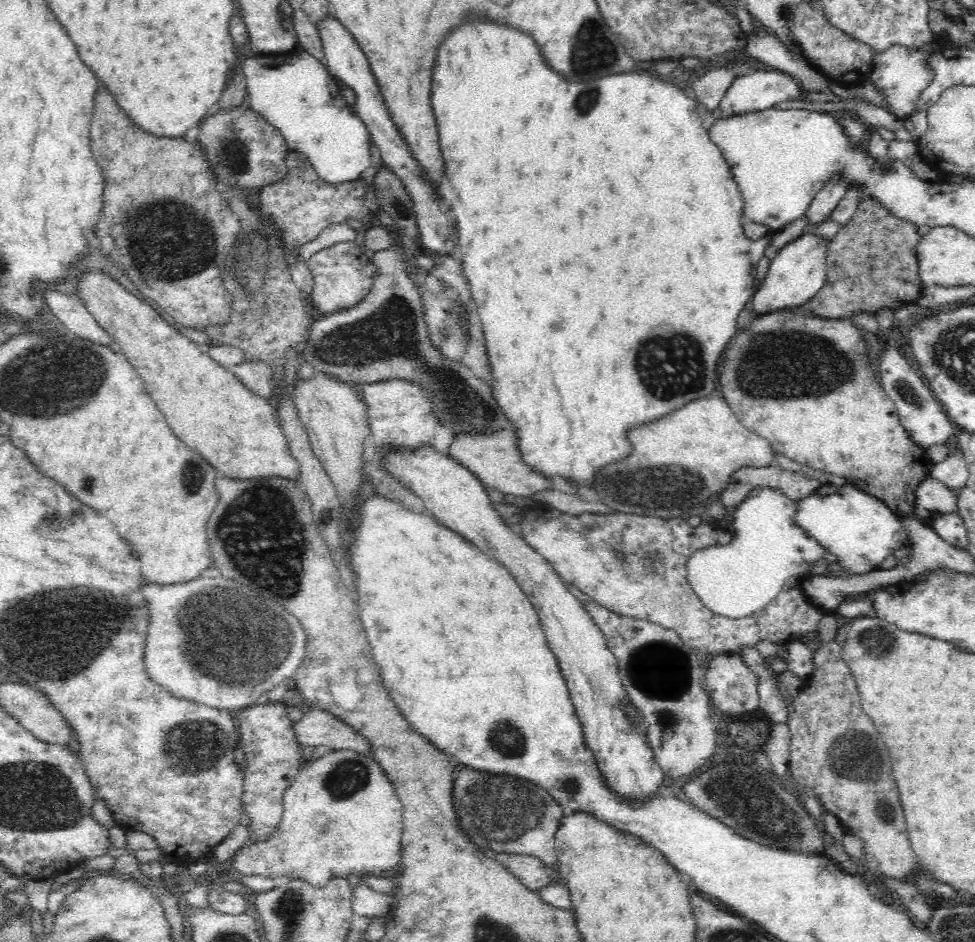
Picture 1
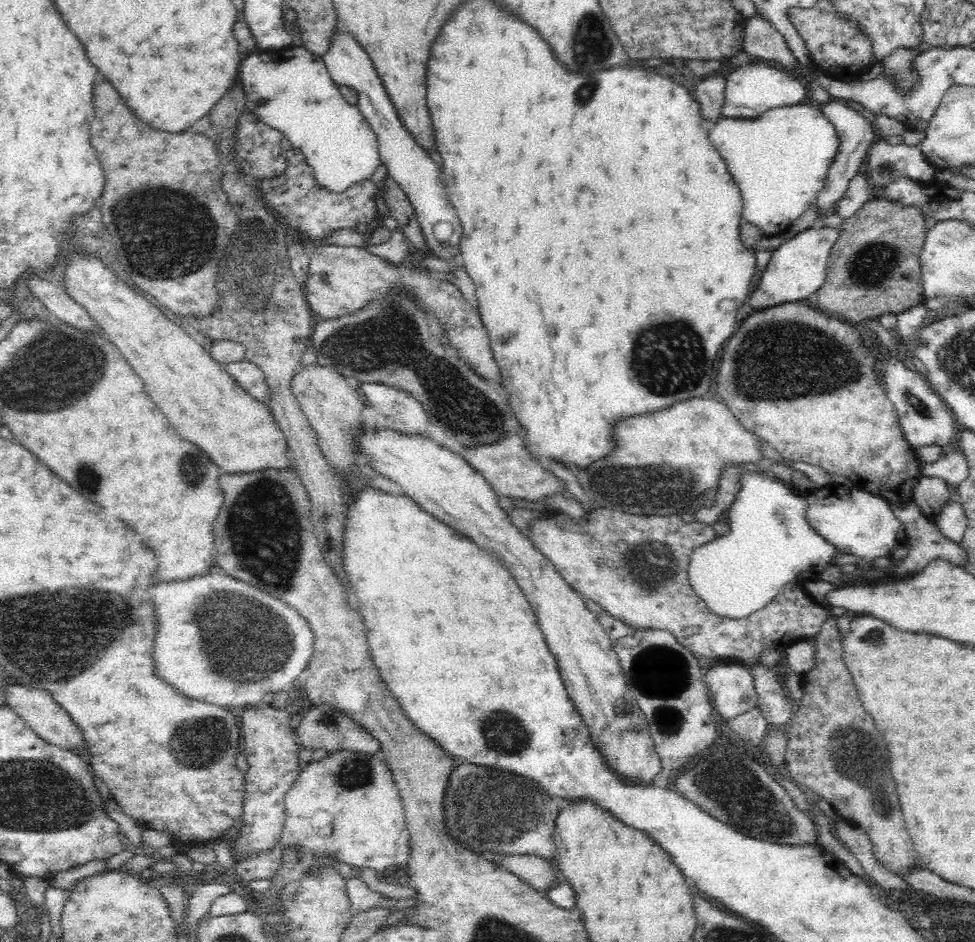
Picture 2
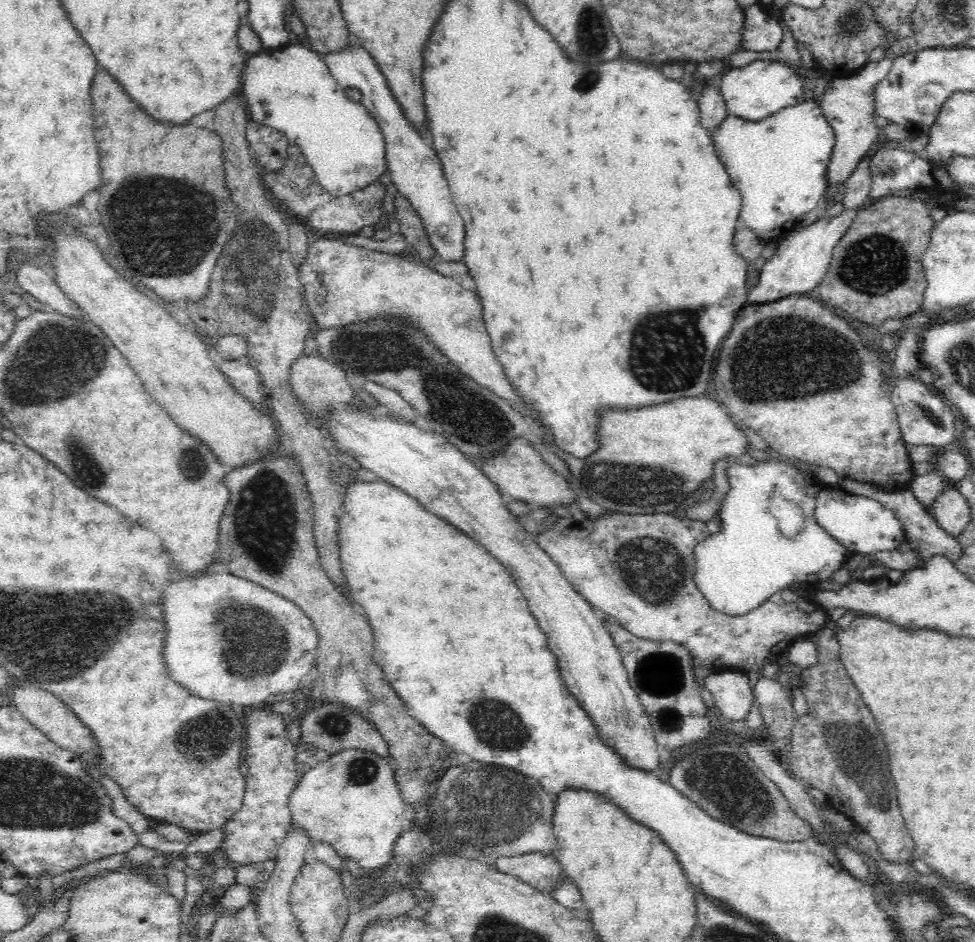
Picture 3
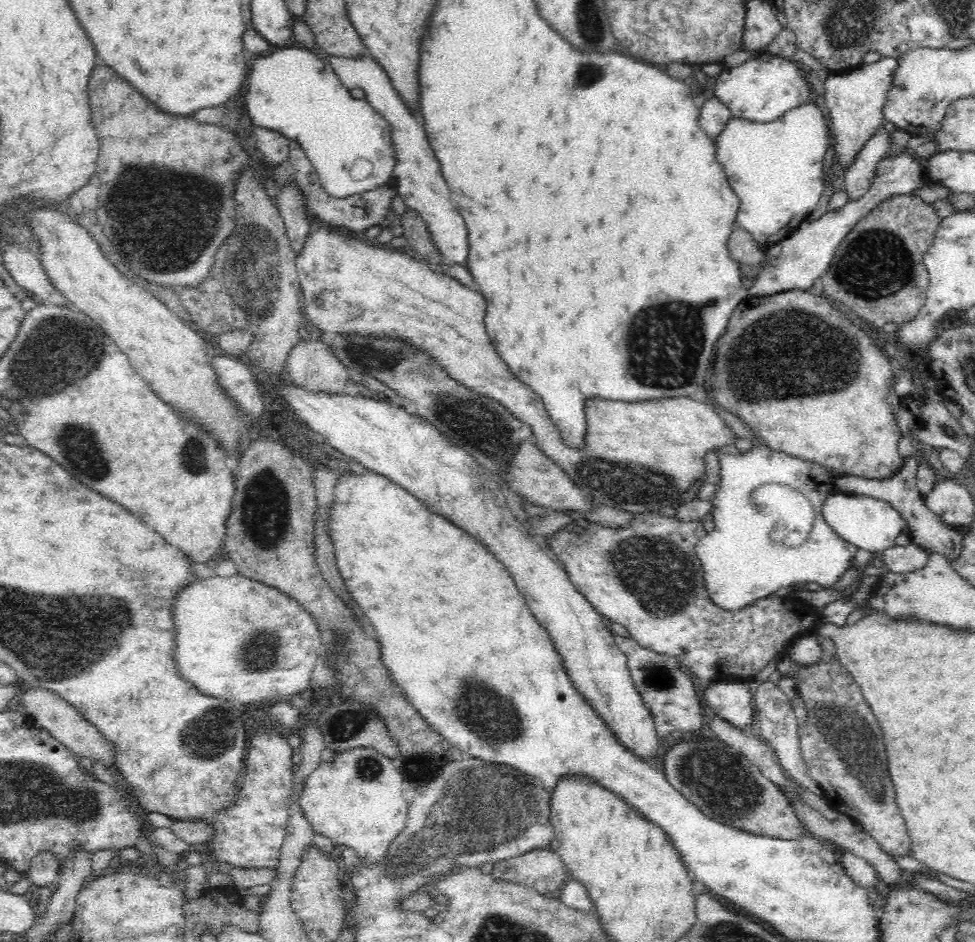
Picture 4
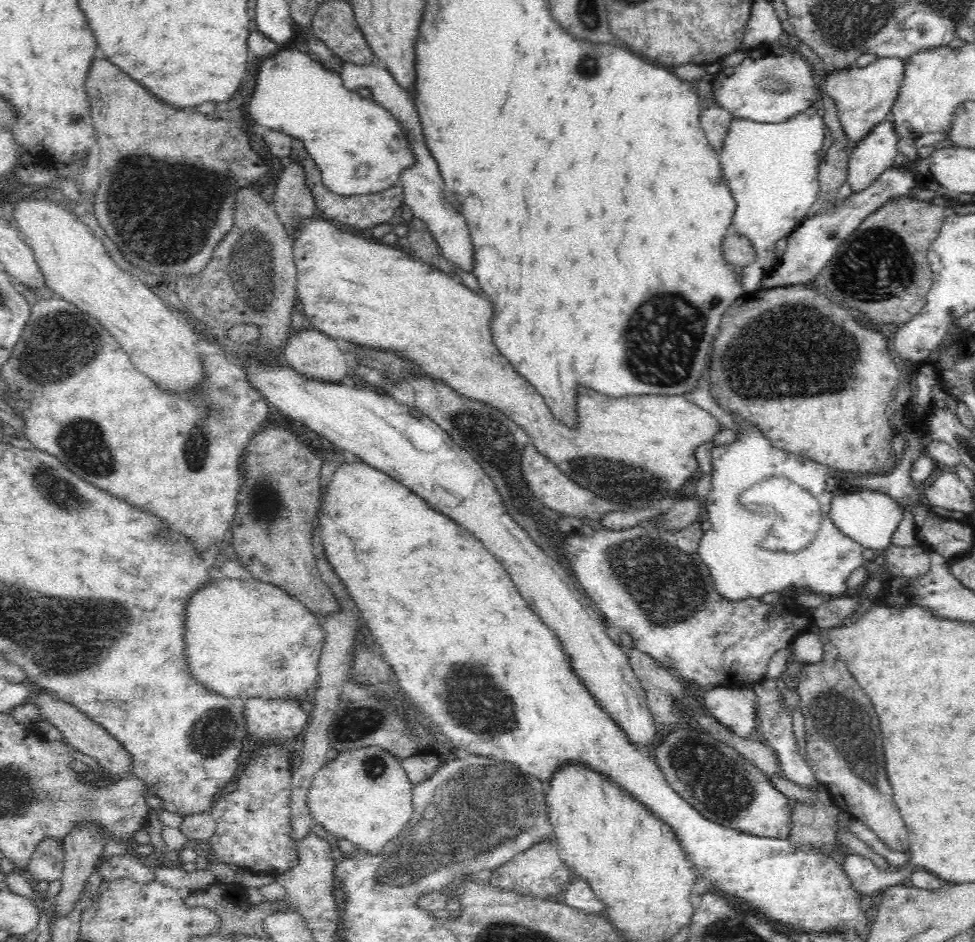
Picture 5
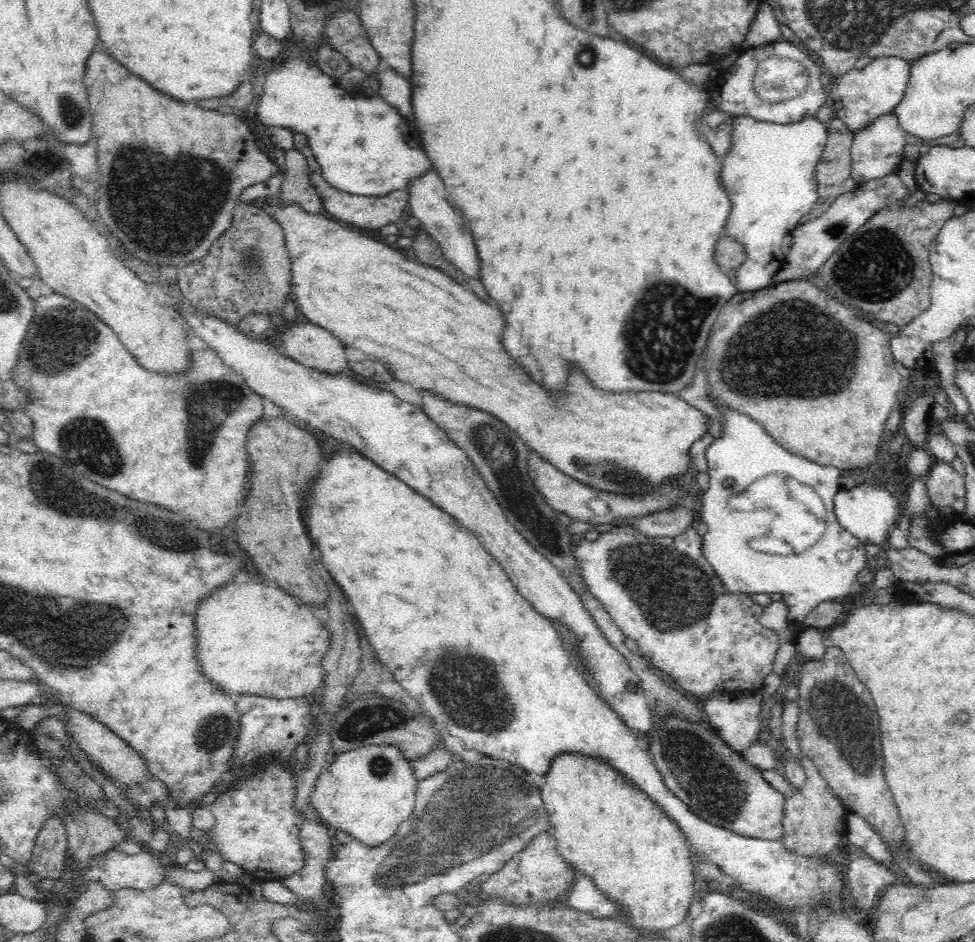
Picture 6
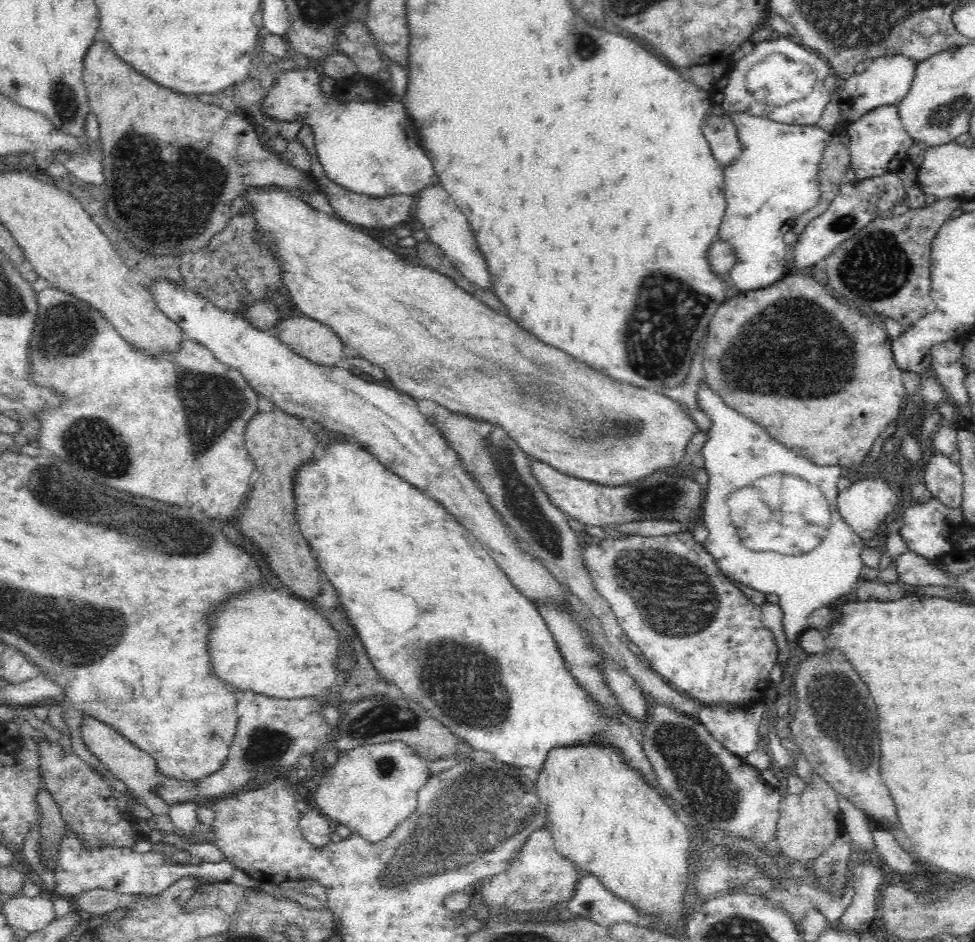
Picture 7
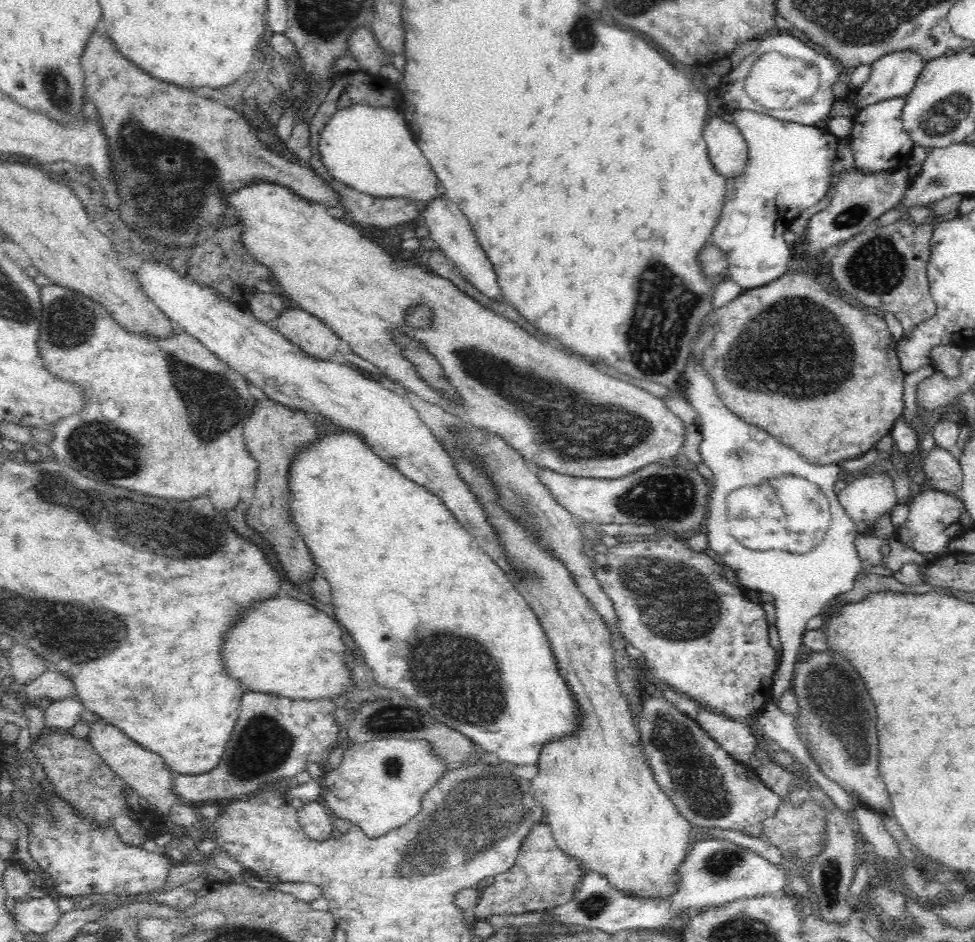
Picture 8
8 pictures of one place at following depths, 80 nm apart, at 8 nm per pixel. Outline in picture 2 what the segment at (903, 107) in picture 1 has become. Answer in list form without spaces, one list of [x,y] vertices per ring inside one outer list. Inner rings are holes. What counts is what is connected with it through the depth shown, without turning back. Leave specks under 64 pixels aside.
[[[898,47],[892,51],[892,54],[878,62],[885,65],[884,75],[890,75],[896,81],[898,89],[909,91],[917,83],[917,74],[912,69],[914,58],[916,56],[912,50]]]

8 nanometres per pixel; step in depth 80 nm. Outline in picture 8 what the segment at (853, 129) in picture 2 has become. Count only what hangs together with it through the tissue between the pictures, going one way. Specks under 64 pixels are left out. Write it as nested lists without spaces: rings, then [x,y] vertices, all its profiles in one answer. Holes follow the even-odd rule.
[[[897,50],[872,65],[868,82],[860,88],[851,88],[845,99],[864,108],[883,100],[906,97],[929,62],[916,51]]]

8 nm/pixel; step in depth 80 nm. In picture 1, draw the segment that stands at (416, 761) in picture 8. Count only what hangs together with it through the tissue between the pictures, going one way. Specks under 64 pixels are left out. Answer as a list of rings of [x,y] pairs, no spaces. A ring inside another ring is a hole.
[[[342,749],[330,750],[319,759],[303,762],[296,780],[289,784],[283,796],[283,814],[276,832],[264,842],[247,843],[230,861],[233,873],[239,876],[294,876],[295,880],[324,888],[331,879],[347,879],[350,874],[372,875],[390,870],[400,862],[403,806],[392,782],[376,764],[372,754]]]

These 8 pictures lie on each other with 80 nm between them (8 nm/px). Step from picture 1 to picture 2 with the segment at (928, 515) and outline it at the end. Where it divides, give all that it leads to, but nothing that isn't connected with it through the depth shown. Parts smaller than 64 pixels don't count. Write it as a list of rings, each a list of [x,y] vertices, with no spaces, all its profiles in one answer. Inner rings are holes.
[[[921,476],[913,488],[914,502],[928,519],[934,521],[944,503],[955,495],[945,480],[932,476]]]

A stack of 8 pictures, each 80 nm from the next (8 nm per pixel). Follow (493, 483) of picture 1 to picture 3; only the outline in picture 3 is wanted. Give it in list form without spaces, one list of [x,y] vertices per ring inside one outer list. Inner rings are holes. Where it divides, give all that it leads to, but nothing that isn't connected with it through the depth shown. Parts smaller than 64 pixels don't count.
[[[526,438],[512,440],[504,452],[490,458],[474,460],[486,476],[496,484],[503,496],[510,495],[514,500],[522,500],[530,507],[563,506],[575,502],[577,495],[572,484],[562,474],[558,474],[547,464]]]

